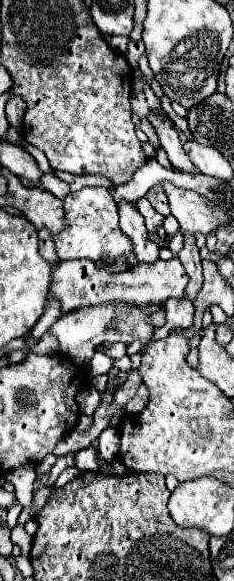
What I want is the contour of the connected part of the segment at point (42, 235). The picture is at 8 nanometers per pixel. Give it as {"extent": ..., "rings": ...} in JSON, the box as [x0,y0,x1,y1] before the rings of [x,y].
{"extent":[38,230,58,264],"rings":[[[40,230],[38,232],[38,238],[40,238],[40,256],[50,262],[50,264],[56,264],[58,262],[58,256],[56,256],[56,248],[52,244],[52,236],[48,234],[48,230]]]}

